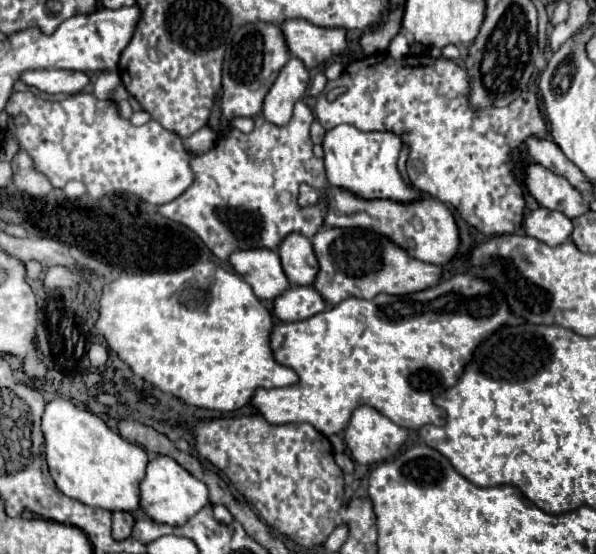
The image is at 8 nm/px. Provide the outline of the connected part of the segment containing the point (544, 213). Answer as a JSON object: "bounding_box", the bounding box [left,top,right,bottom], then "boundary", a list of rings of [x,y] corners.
{"bounding_box":[524,208,574,246],"boundary":[[[538,208],[530,212],[530,216],[524,220],[524,226],[528,236],[538,238],[548,246],[558,246],[566,242],[574,230],[570,218],[566,218],[562,212],[554,212],[548,208]]]}

